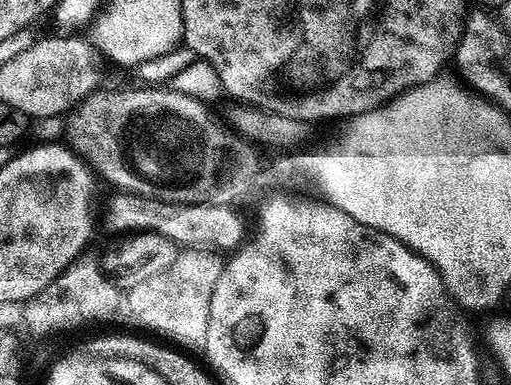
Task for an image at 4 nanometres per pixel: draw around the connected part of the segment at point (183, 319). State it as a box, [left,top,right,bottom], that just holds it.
[124,248,224,344]

